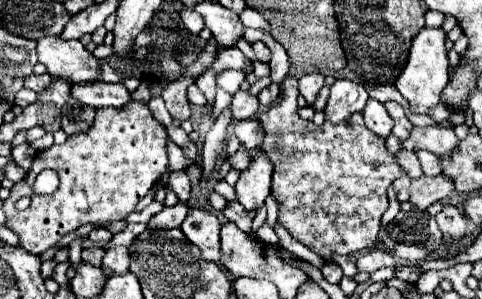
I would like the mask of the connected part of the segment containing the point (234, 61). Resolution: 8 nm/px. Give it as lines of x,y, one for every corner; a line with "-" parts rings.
234,46
232,48
218,48
214,64
210,64
210,68
206,68
206,70
212,70
214,74
220,74
220,72
230,70
230,68
238,68
238,70
244,70
244,72
252,70
248,58

